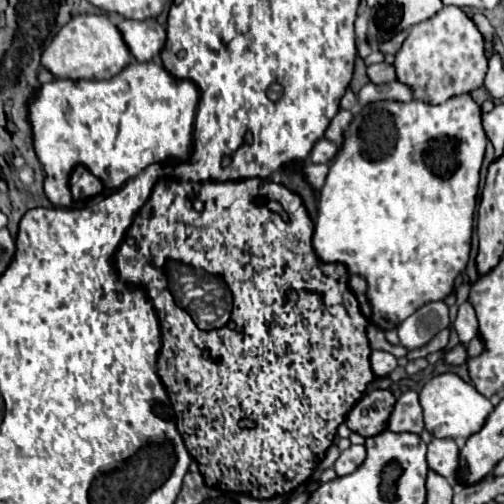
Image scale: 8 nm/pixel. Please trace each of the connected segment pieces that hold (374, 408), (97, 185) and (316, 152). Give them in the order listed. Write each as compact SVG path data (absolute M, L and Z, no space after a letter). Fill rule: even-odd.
M373 389L363 393L363 397L353 405L347 415L347 427L363 437L379 435L387 429L387 417L391 415L391 405L395 397L387 389Z
M77 165L73 171L71 171L71 177L69 177L69 189L71 189L71 195L77 203L83 203L85 199L89 197L95 197L103 191L103 181L99 181L91 171L87 171L83 165Z
M319 139L315 143L315 147L309 153L309 161L311 163L329 163L335 155L337 155L339 147L327 139Z

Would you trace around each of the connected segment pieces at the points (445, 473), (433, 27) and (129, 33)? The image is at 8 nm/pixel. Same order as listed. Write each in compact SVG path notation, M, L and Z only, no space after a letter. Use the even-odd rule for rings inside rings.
M431 439L427 445L427 465L447 481L457 481L459 449L451 439Z
M449 5L409 29L407 39L395 53L393 67L397 81L411 87L413 99L439 105L449 97L471 93L483 85L487 73L485 39L463 9Z
M125 19L117 27L119 27L125 43L129 45L131 55L139 63L147 63L147 61L153 61L155 57L159 57L163 45L165 45L165 39L167 39L167 31L155 19L145 19L145 21Z

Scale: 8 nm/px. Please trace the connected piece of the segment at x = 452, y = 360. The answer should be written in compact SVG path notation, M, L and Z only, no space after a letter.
M459 343L457 347L453 347L453 349L445 355L445 363L447 363L447 365L461 365L461 363L465 363L465 359L467 359L467 349L465 349L463 343Z

